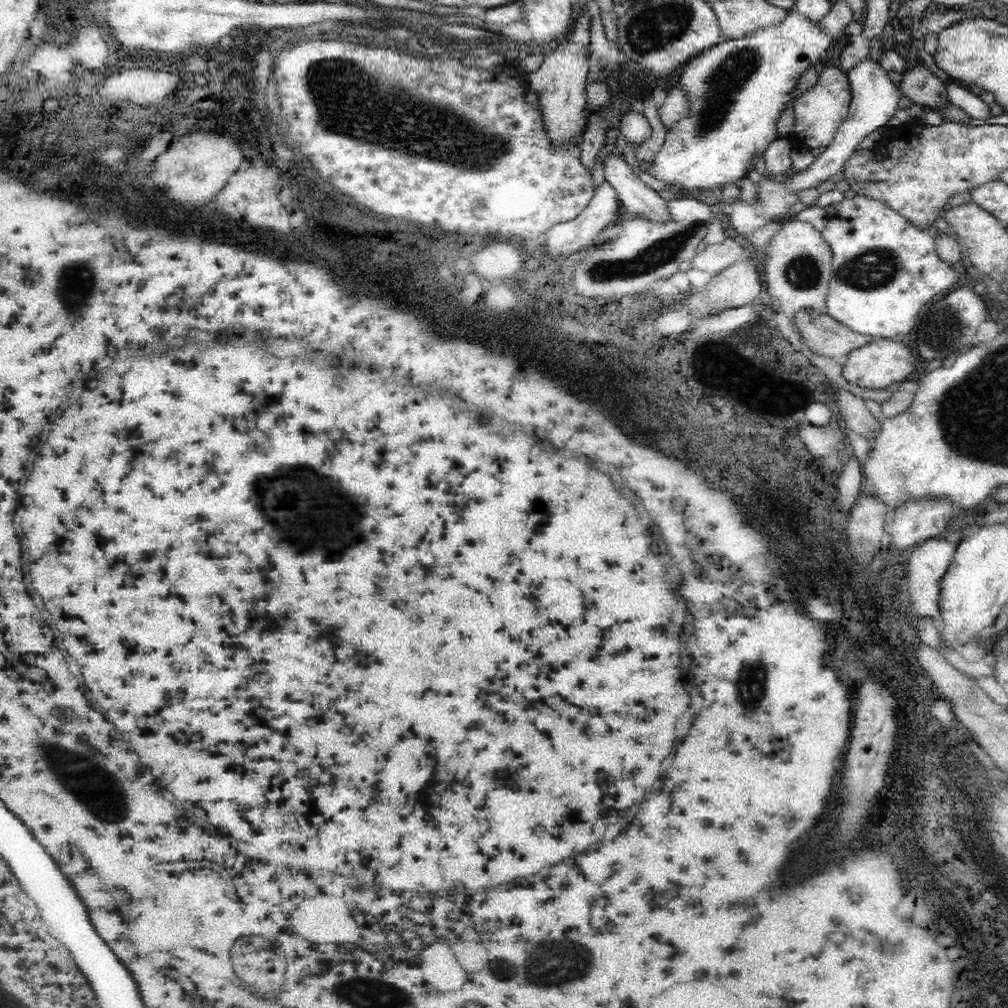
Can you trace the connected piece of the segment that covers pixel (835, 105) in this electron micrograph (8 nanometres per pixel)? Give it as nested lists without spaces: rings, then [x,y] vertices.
[[[835,66],[824,67],[816,84],[795,101],[796,122],[789,137],[793,145],[809,150],[827,147],[848,114],[850,99],[851,92],[845,73]]]

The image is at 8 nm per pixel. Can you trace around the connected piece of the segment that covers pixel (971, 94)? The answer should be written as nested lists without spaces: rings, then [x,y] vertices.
[[[962,83],[945,84],[947,98],[952,104],[959,106],[972,119],[990,119],[993,115],[990,105],[984,103],[977,90]]]

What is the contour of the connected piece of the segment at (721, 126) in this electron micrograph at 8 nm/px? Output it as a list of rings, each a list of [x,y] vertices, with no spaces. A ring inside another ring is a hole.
[[[789,12],[786,14],[785,22],[774,27],[761,29],[755,31],[751,36],[740,40],[721,40],[718,44],[712,45],[712,48],[705,50],[698,57],[694,57],[692,61],[684,66],[682,74],[680,74],[680,87],[684,87],[684,91],[688,91],[688,109],[689,112],[684,118],[678,118],[677,124],[674,126],[672,132],[668,132],[665,136],[665,143],[662,145],[660,151],[654,157],[653,161],[649,164],[649,167],[643,169],[643,171],[652,176],[654,180],[660,180],[664,182],[665,188],[670,186],[678,186],[678,188],[686,188],[686,190],[702,190],[702,188],[713,188],[722,186],[723,184],[732,183],[738,180],[742,174],[749,172],[751,166],[751,160],[754,159],[756,152],[764,151],[770,144],[772,139],[776,139],[774,124],[777,121],[777,117],[782,112],[782,108],[788,100],[788,93],[792,90],[792,86],[796,84],[796,79],[808,66],[818,62],[820,57],[824,55],[824,51],[830,44],[834,44],[834,40],[830,37],[826,37],[820,29],[818,29],[818,23],[810,23],[807,18],[795,14],[795,12]]]

